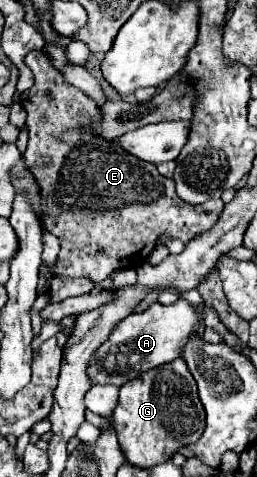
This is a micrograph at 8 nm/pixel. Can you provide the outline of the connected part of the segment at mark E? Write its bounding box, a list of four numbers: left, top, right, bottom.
[21,51,225,283]

